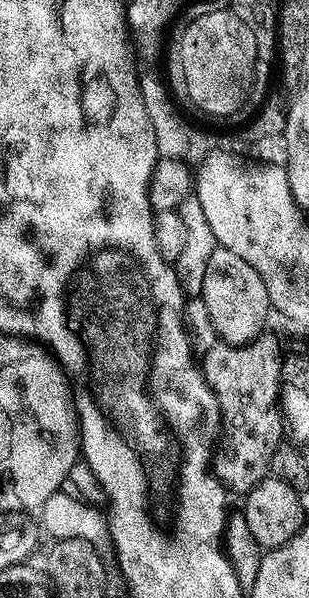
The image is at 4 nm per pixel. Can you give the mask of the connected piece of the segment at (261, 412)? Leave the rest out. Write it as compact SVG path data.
M262 333L249 343L232 345L217 341L199 359L201 374L205 383L213 391L220 411L219 442L211 455L211 474L226 492L248 493L269 475L271 457L275 449L283 443L283 416L279 410L281 393L281 343L270 333Z

